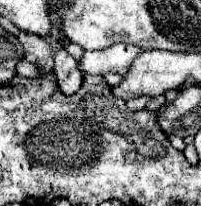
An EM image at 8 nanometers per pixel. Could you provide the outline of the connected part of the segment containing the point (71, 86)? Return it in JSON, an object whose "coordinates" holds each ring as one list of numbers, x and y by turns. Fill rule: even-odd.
{"coordinates":[[64,49,56,51,56,55,54,55,54,75,56,75,56,83,64,95,74,95,82,85,82,73,76,63,78,61,74,57,70,57]]}

